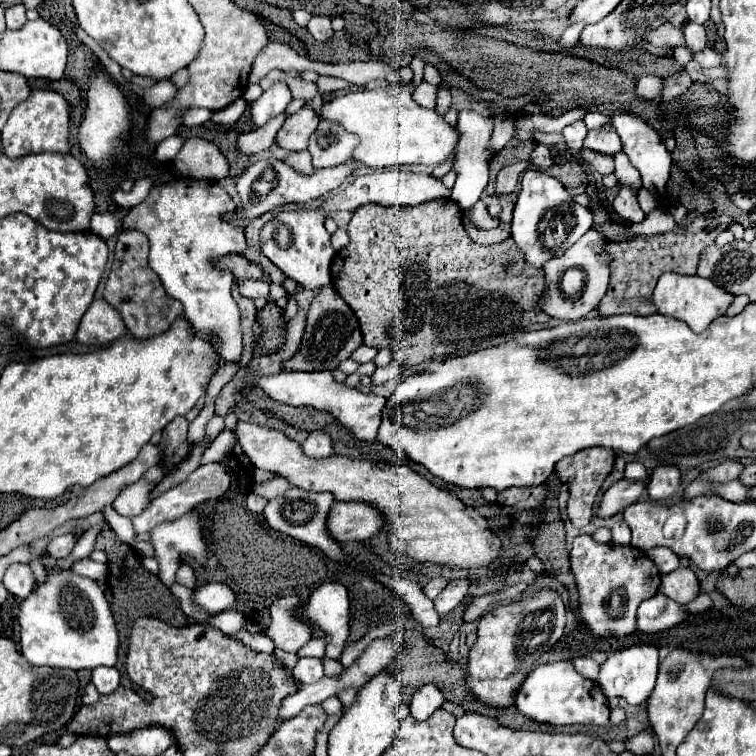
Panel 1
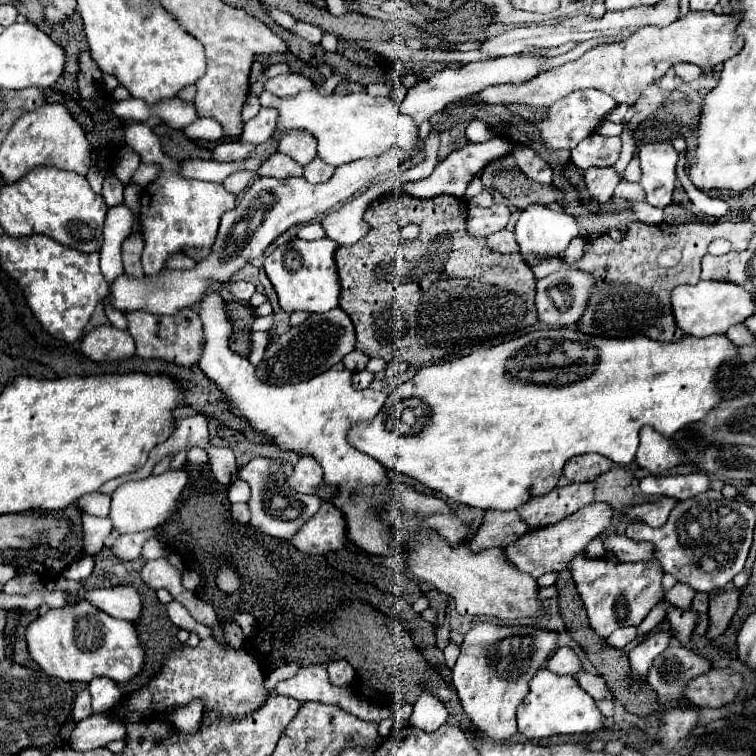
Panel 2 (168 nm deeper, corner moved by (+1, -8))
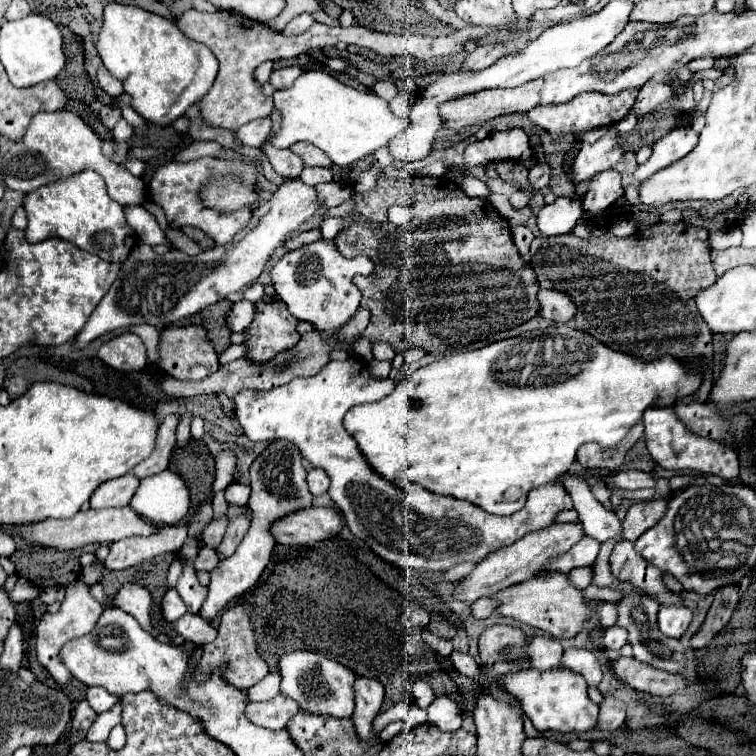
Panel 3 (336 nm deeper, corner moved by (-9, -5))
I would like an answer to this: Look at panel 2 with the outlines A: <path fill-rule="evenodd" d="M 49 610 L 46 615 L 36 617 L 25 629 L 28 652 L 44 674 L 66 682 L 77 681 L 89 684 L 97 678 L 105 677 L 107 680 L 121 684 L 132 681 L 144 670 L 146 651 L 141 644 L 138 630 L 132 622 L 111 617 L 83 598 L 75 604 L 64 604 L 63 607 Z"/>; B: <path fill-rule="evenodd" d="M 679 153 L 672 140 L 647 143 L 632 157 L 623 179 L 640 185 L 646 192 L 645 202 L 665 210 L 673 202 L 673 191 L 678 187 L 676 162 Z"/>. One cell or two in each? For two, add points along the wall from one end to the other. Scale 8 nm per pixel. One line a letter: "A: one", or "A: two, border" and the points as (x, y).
A: one
B: two, border (637, 155), (640, 168), (638, 184)

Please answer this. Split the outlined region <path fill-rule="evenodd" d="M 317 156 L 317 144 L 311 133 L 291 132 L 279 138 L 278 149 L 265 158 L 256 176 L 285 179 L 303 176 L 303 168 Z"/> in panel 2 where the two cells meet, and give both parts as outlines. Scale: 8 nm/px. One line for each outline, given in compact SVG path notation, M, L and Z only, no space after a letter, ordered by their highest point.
M291 132L287 136L281 136L277 150L291 157L302 168L317 156L316 141L307 132Z
M276 152L265 158L258 168L256 176L285 179L303 176L303 168L291 157L282 152Z

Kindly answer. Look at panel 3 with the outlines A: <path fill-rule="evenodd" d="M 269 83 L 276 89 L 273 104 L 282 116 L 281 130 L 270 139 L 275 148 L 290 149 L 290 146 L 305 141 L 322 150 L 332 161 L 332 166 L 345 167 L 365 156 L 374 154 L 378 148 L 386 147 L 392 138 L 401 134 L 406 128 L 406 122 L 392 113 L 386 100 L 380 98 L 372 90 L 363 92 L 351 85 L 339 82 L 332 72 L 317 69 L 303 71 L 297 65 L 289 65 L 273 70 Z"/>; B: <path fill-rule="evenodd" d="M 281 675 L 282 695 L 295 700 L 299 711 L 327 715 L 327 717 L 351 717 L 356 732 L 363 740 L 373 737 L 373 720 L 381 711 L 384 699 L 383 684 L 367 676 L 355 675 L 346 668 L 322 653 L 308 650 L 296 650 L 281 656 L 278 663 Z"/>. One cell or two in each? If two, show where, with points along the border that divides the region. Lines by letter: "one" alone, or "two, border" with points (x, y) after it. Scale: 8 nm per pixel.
A: two, border (303, 71), (289, 87), (276, 90)
B: two, border (356, 675), (352, 685), (354, 708), (351, 716)

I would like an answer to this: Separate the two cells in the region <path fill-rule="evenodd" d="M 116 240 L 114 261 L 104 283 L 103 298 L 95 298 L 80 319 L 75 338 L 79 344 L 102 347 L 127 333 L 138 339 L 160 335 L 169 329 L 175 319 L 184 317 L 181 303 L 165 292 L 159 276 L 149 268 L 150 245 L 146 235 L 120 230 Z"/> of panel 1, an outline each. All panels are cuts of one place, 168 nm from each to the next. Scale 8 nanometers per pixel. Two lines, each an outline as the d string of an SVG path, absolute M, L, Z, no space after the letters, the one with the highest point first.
M122 231L116 234L114 261L104 283L105 301L117 309L132 338L148 338L160 335L169 329L171 323L179 317L184 317L181 303L173 300L163 287L159 276L149 268L148 254L150 245L146 235L138 231Z
M95 298L80 319L76 338L79 344L102 347L127 334L127 328L117 309L105 298Z

